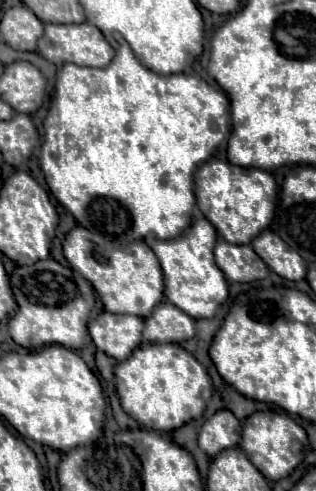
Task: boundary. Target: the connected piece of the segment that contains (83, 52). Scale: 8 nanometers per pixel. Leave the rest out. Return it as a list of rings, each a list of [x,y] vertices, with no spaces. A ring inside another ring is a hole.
[[[48,22],[44,24],[44,36],[38,42],[38,54],[54,62],[56,66],[66,62],[72,62],[78,66],[106,66],[112,60],[114,50],[106,42],[104,34],[88,22],[82,22],[82,24],[50,24]]]

